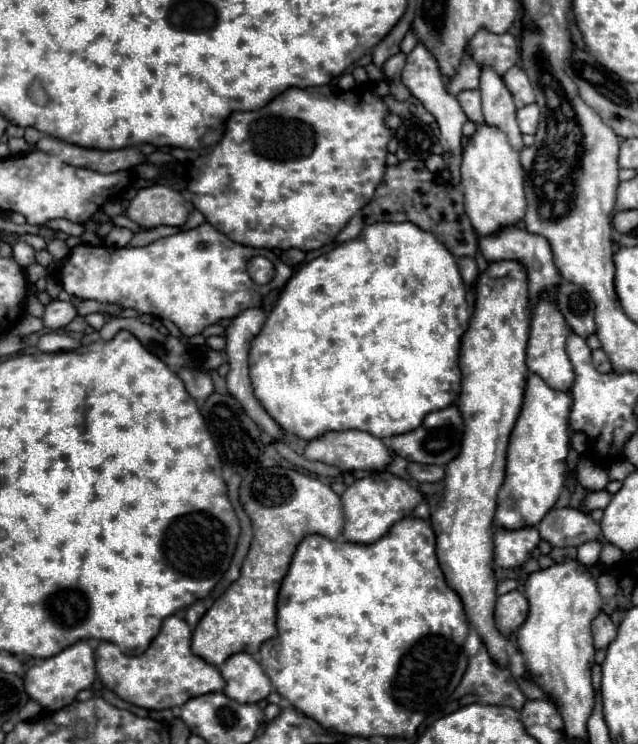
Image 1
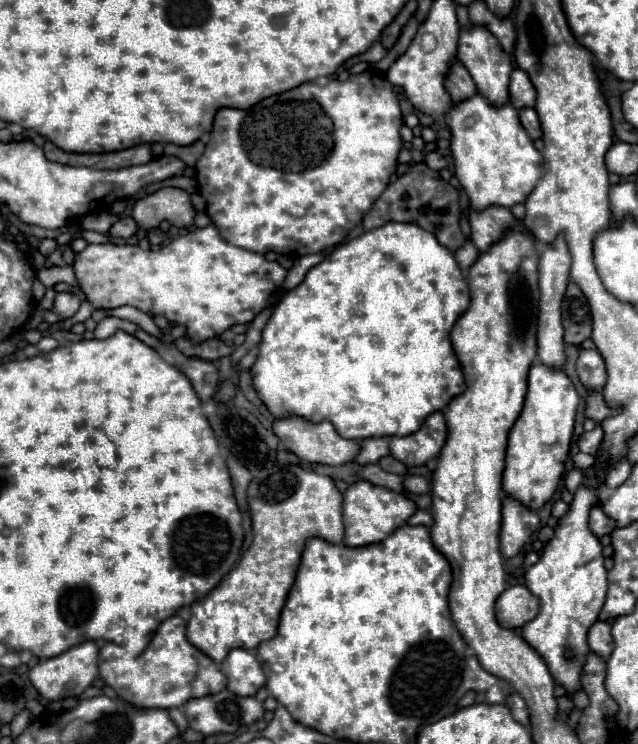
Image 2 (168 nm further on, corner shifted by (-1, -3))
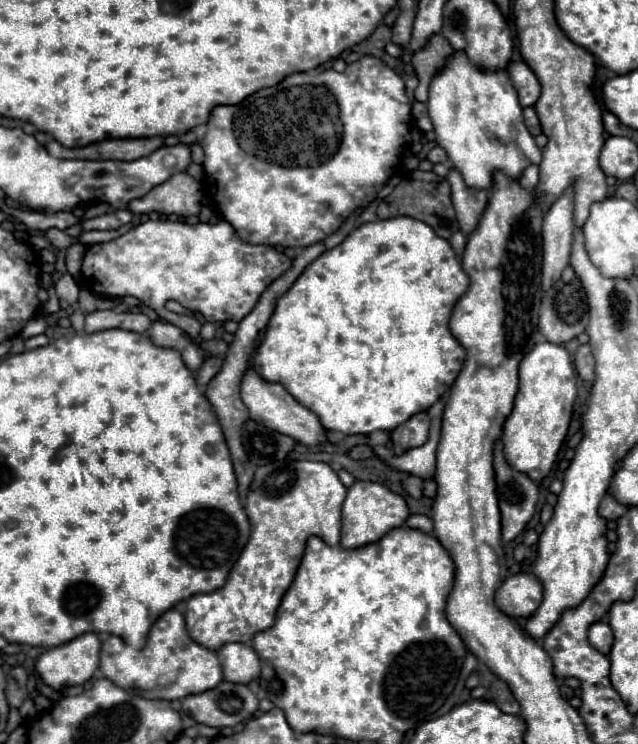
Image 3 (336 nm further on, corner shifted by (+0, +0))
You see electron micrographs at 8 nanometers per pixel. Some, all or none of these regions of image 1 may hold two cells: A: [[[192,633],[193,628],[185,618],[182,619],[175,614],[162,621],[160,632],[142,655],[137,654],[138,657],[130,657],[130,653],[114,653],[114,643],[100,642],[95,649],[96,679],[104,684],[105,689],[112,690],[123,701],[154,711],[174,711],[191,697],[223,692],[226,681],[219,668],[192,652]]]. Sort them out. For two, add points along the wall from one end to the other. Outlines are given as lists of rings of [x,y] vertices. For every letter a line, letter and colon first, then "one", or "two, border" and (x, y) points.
A: one

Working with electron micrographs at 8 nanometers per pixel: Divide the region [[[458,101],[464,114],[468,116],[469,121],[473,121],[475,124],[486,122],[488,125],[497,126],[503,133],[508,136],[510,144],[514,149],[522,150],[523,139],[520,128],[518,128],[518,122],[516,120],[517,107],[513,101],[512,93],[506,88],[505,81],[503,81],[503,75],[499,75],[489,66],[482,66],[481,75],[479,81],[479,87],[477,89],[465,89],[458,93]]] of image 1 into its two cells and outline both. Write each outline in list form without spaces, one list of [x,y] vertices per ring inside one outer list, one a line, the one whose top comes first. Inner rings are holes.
[[[482,66],[479,87],[484,122],[497,126],[508,136],[514,149],[522,150],[523,139],[516,120],[517,107],[512,93],[506,88],[503,75],[489,66]]]
[[[465,89],[458,93],[457,98],[460,107],[462,107],[462,111],[464,111],[466,116],[468,116],[469,121],[473,121],[475,124],[479,124],[484,121],[480,90]]]

